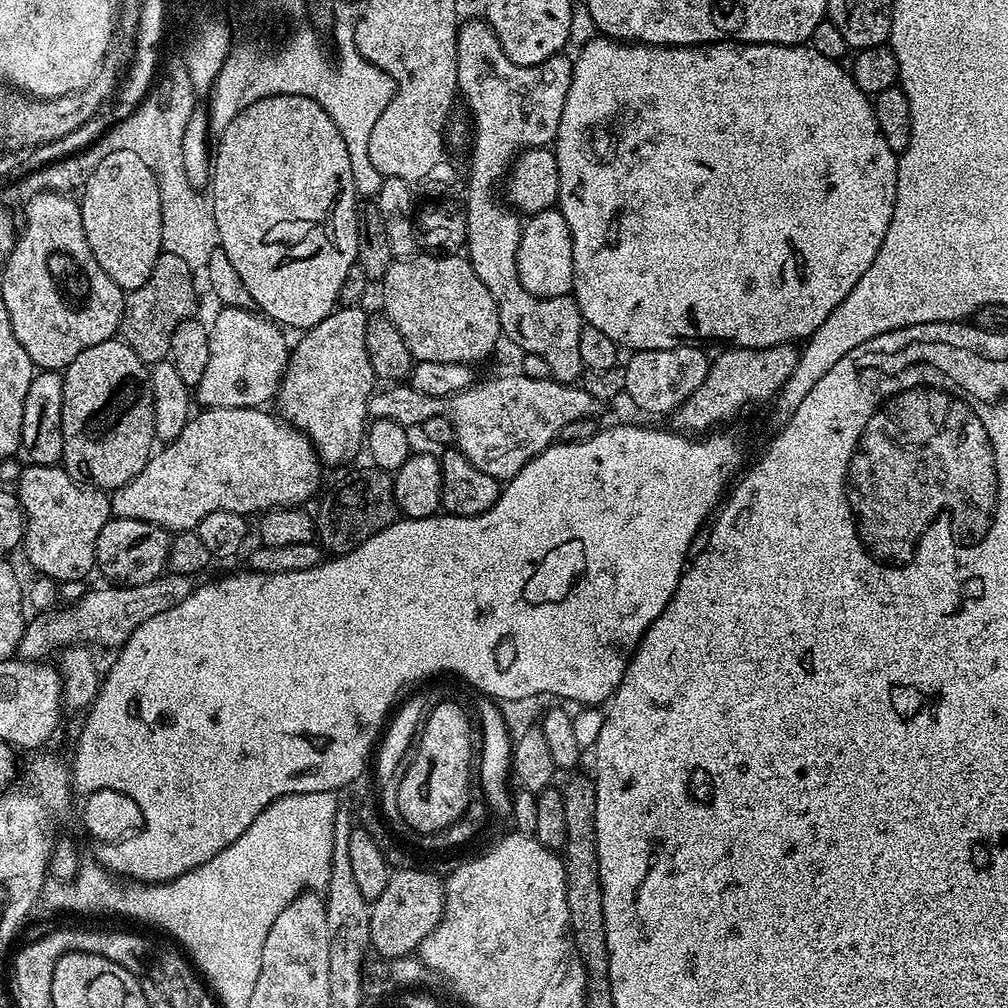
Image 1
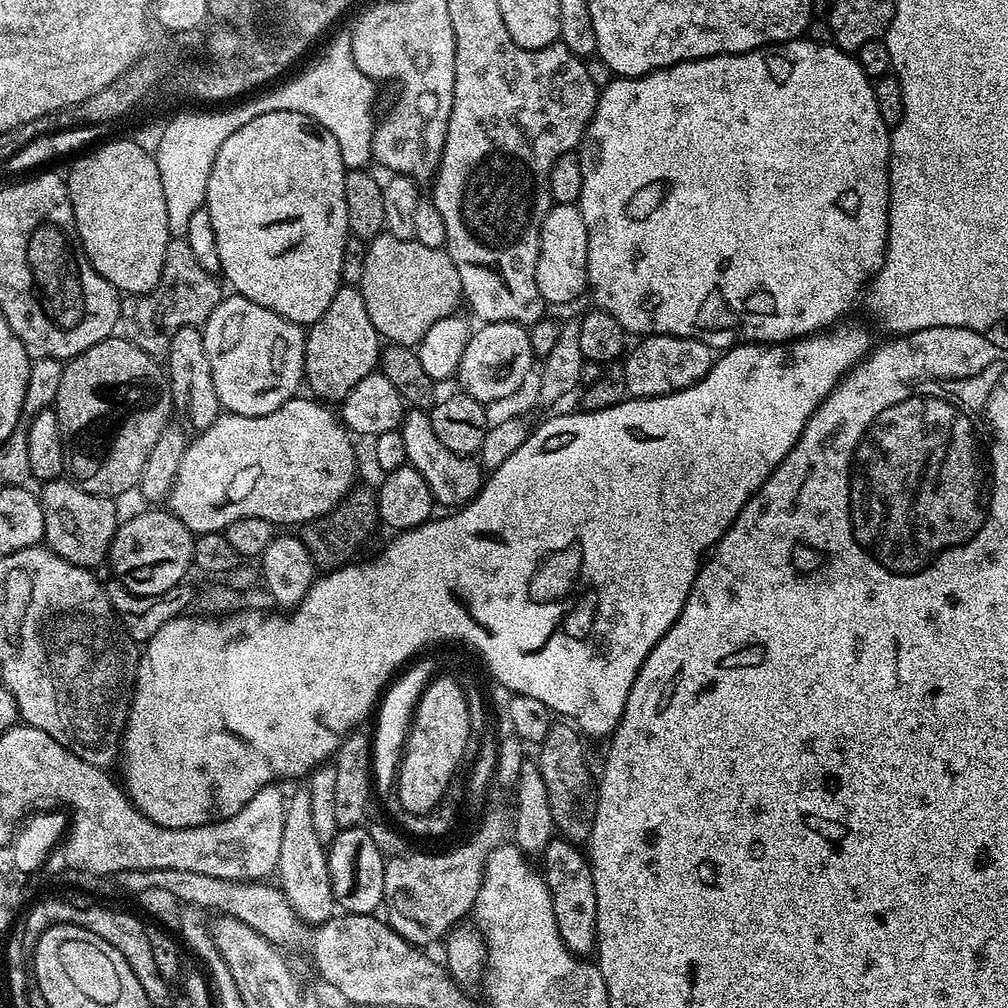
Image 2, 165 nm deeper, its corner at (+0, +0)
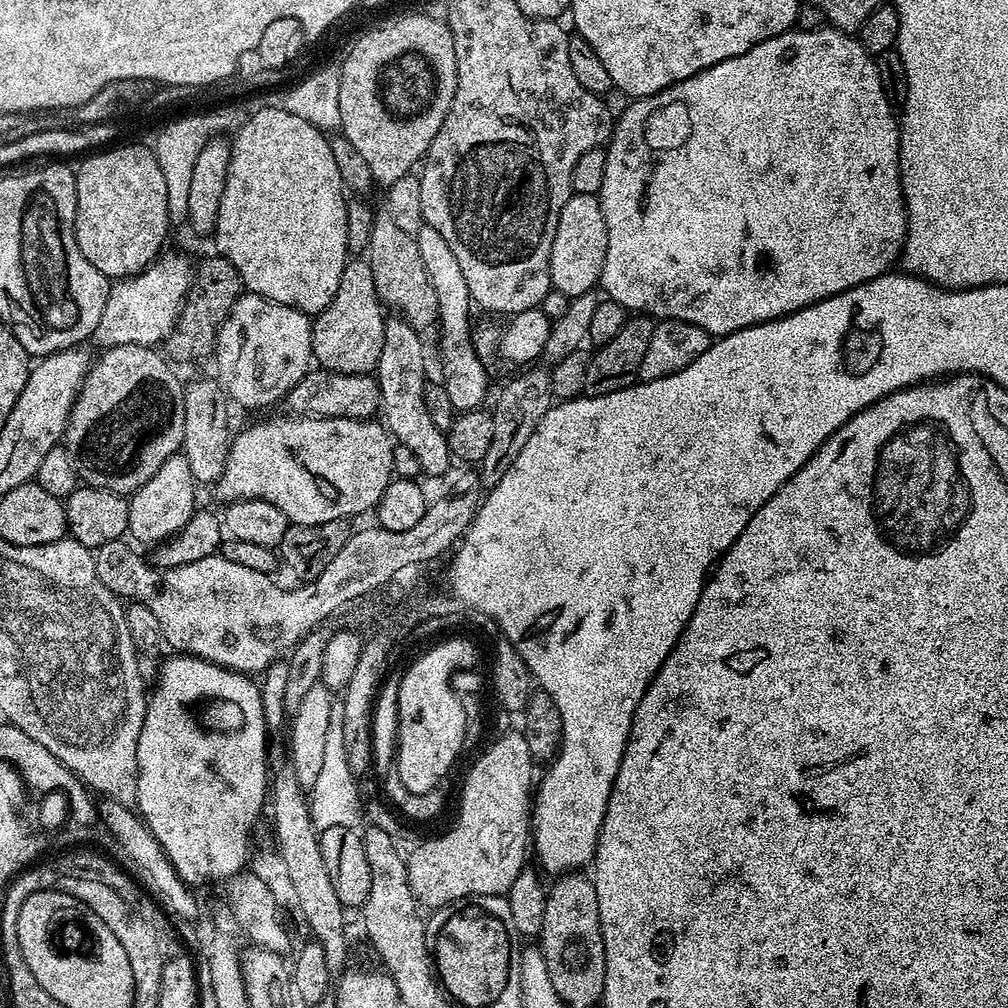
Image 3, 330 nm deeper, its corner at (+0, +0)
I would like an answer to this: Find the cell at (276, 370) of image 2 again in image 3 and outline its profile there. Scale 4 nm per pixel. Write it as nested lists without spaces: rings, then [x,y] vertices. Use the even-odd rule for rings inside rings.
[[[241,294],[220,327],[215,360],[224,392],[242,407],[268,408],[271,404],[280,404],[314,364],[309,313],[261,296]]]

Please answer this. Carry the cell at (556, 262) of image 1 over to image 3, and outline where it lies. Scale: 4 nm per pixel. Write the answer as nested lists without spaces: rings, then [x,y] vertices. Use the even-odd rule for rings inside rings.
[[[574,194],[558,214],[558,230],[554,230],[554,246],[550,246],[552,287],[569,298],[593,291],[599,285],[605,262],[606,218],[602,218],[600,197]]]

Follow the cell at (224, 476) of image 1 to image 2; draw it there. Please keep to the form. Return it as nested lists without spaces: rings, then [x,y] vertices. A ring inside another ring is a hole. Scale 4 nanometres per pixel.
[[[293,398],[286,401],[282,406],[278,406],[278,410],[274,410],[270,414],[262,414],[261,416],[239,416],[233,412],[220,414],[209,428],[201,431],[195,439],[189,443],[186,454],[182,454],[182,462],[178,466],[178,474],[174,478],[172,488],[168,492],[166,508],[177,516],[189,530],[195,534],[202,532],[223,532],[226,526],[230,526],[230,522],[234,522],[238,518],[266,518],[266,522],[270,522],[274,526],[280,524],[296,524],[295,526],[303,526],[309,520],[325,516],[327,512],[337,504],[338,501],[353,487],[352,479],[356,476],[356,448],[352,445],[353,437],[350,435],[348,428],[338,419],[337,413],[331,412],[331,407],[325,406],[321,401],[315,398],[307,398],[308,400],[300,400],[301,398]]]

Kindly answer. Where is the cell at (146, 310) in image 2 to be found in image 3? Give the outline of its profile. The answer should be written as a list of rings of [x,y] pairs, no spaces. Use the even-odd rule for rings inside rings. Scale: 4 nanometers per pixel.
[[[212,254],[209,260],[198,264],[188,297],[180,307],[180,317],[176,320],[174,330],[162,344],[167,359],[172,362],[178,360],[182,364],[192,364],[195,360],[206,359],[207,356],[209,359],[216,351],[216,339],[222,322],[226,322],[234,302],[241,294],[238,270],[234,270],[234,266],[225,256]]]

